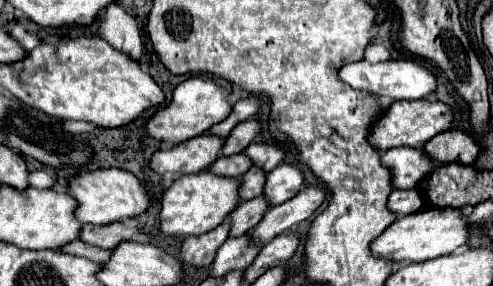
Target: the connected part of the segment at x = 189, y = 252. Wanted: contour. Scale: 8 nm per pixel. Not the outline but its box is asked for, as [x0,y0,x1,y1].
[179,223,229,267]

